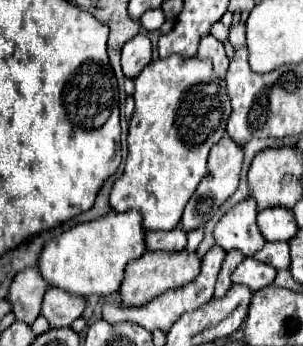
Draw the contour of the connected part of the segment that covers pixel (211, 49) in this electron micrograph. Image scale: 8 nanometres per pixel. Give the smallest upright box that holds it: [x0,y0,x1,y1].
[196,35,228,79]

